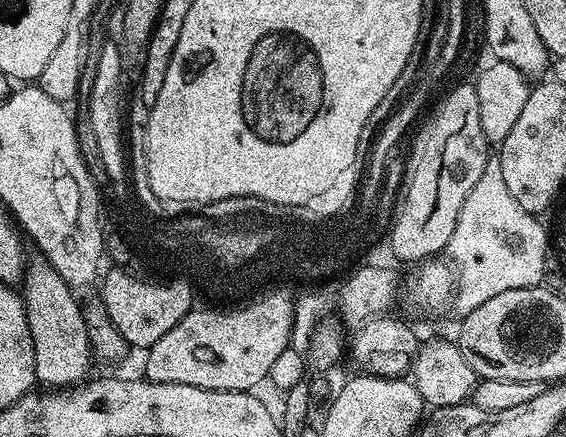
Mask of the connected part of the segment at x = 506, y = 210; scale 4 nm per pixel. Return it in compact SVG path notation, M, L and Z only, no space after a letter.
M487 159L480 182L476 182L468 198L464 198L460 218L456 218L456 230L452 230L452 238L444 249L456 273L452 308L458 311L459 317L472 314L476 306L484 306L484 302L496 298L496 294L541 285L548 267L546 232L538 220L541 219L535 213L524 210L524 206L512 198L497 159Z

